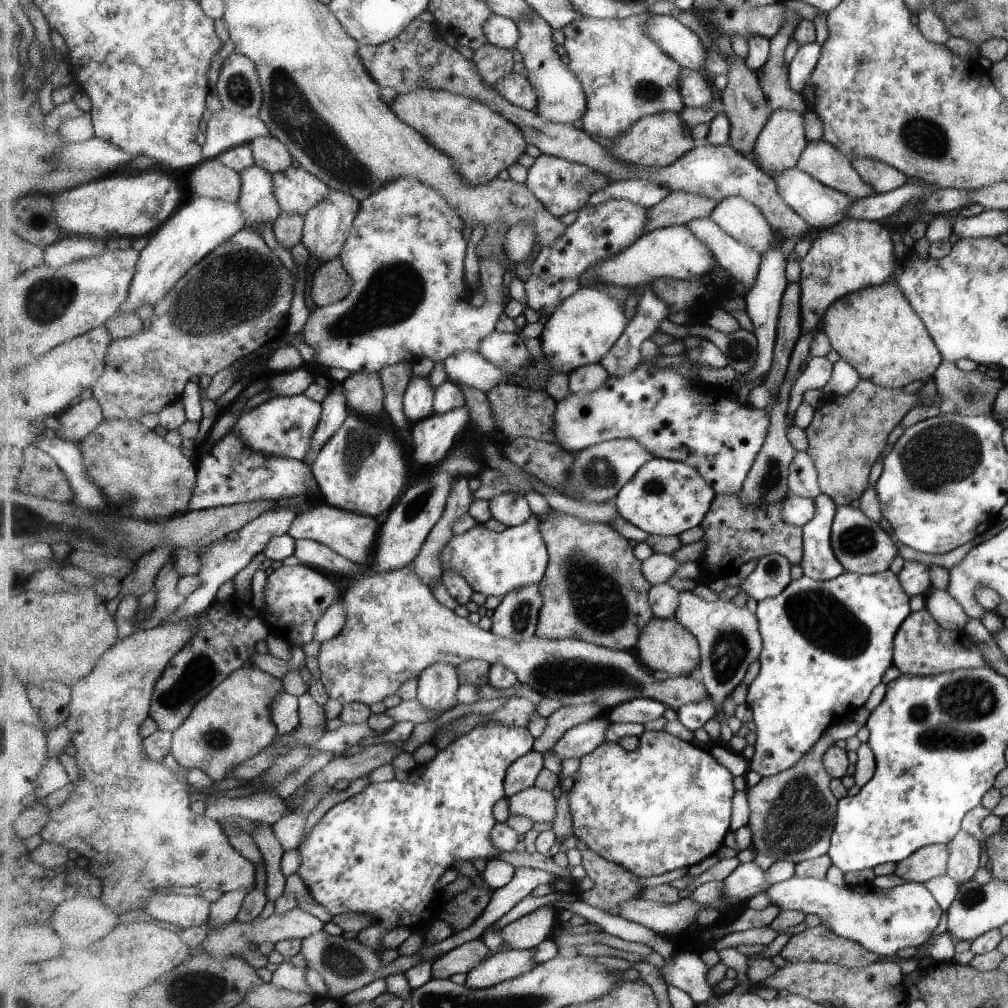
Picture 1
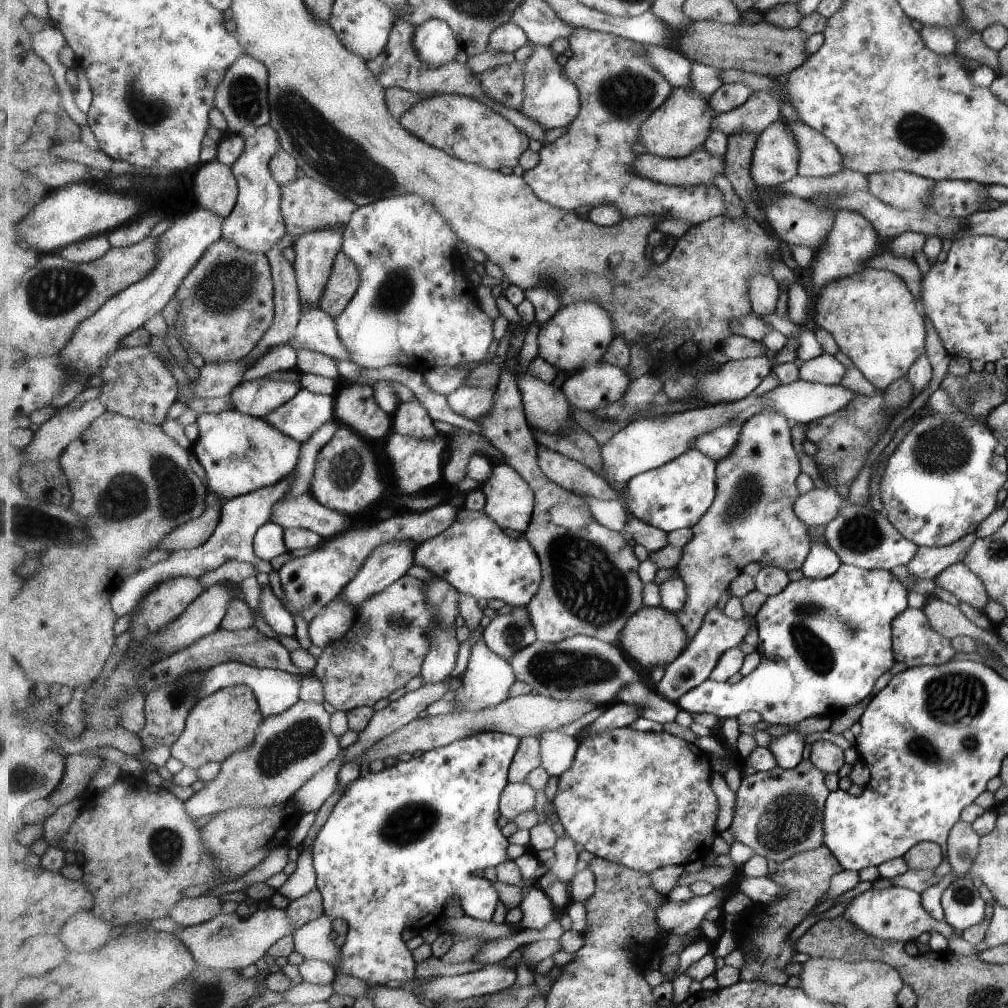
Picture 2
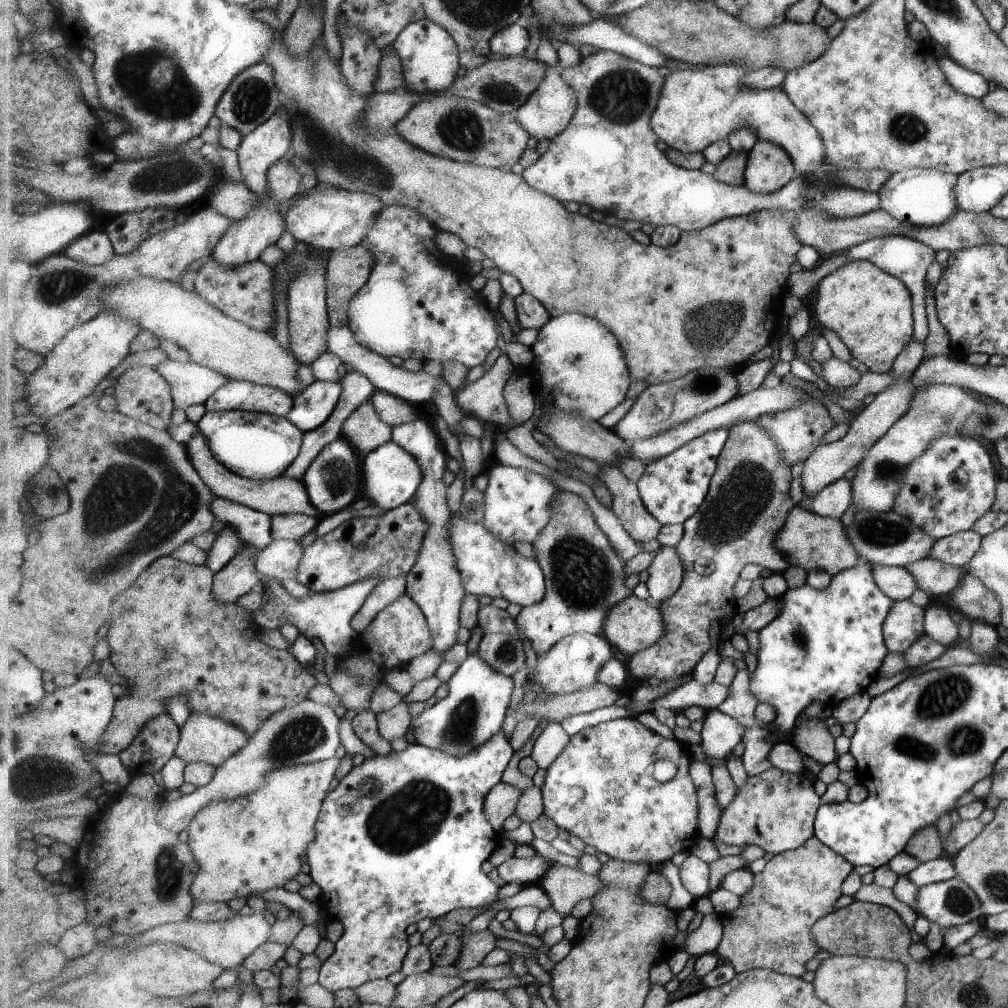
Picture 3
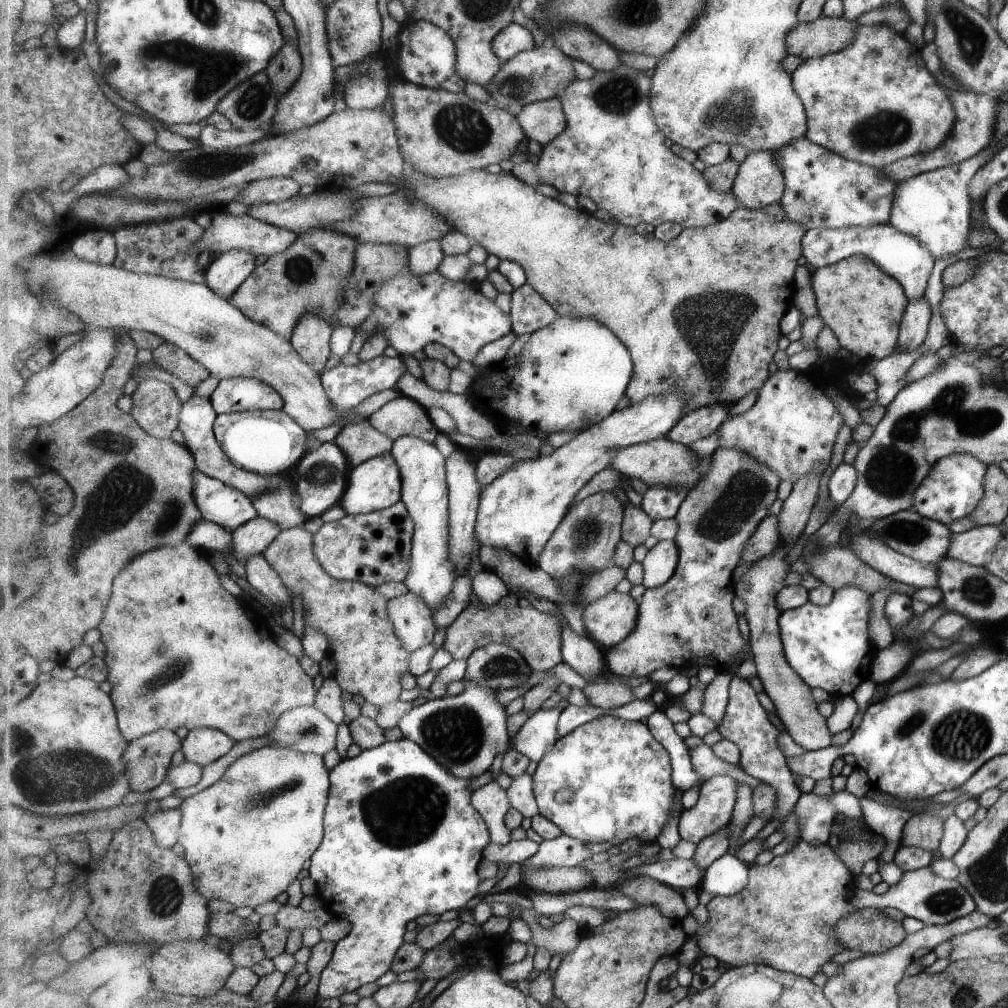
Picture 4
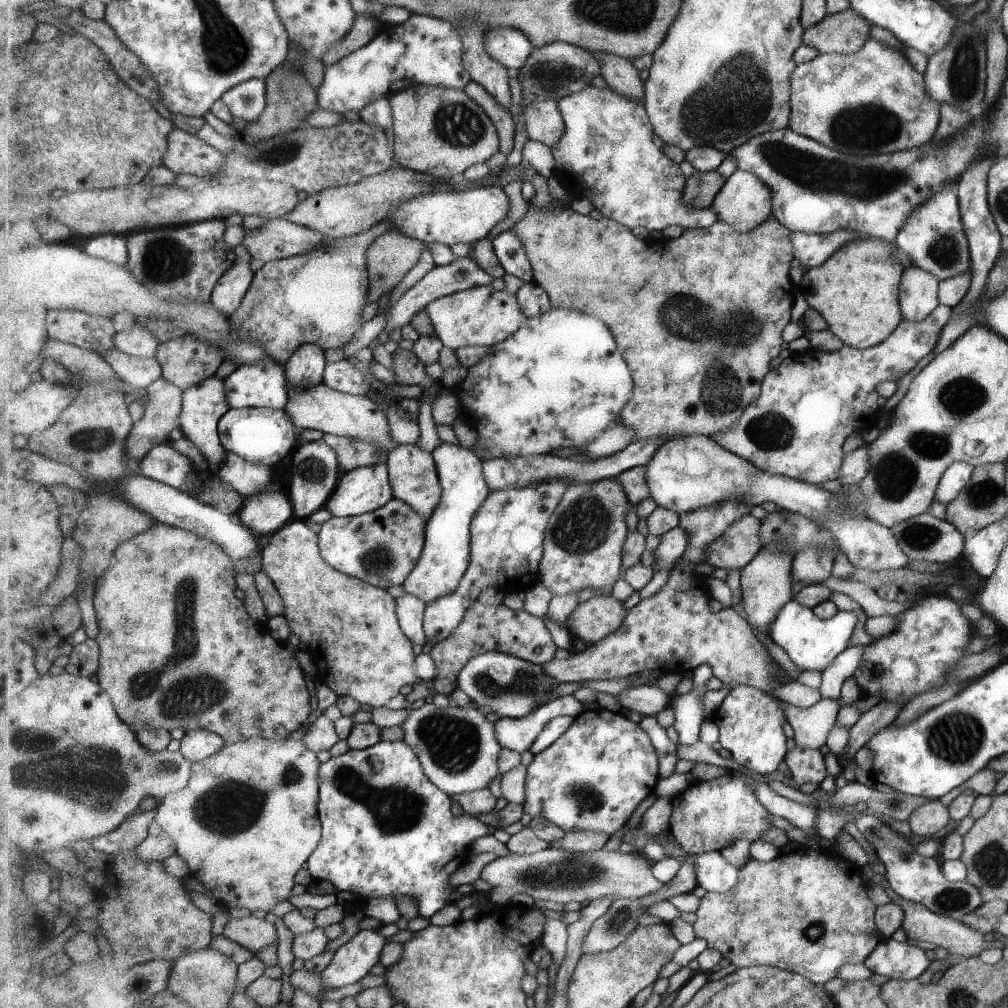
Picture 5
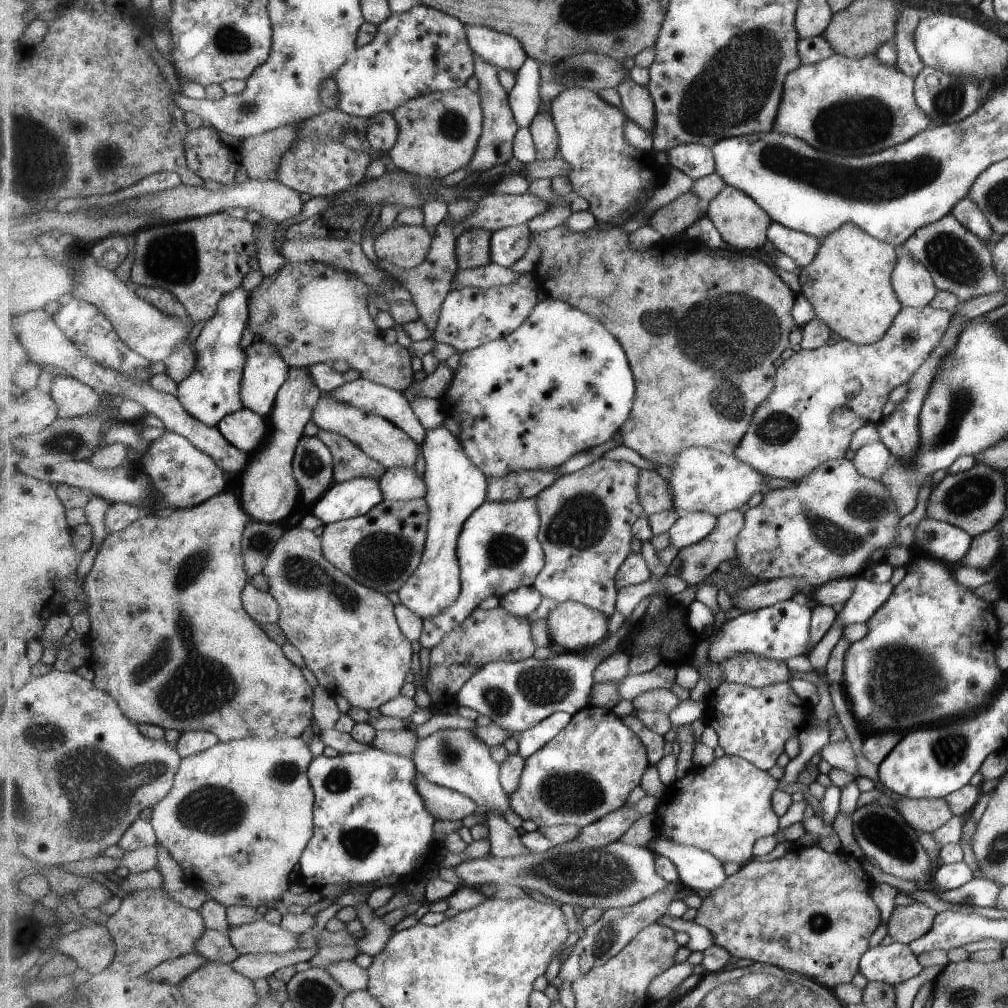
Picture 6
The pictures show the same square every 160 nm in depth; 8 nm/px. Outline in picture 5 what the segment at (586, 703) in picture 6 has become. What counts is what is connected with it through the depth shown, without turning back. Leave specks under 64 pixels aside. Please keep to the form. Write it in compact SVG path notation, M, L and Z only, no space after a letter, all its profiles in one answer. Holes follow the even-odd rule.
M487 651L471 659L458 674L457 681L457 686L461 687L471 700L478 704L479 709L511 719L523 719L533 715L545 703L557 699L551 698L549 694L553 686L561 683L546 673L544 665L533 664L528 660L499 651Z

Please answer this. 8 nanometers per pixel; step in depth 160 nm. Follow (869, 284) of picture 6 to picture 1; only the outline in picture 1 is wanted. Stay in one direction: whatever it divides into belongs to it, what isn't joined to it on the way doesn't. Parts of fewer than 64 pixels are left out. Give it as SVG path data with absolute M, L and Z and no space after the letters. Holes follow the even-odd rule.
M893 282L861 288L847 297L841 296L827 308L822 318L823 333L829 339L831 348L859 374L860 379L872 384L902 388L913 381L931 377L942 363L942 354L927 333L926 326Z

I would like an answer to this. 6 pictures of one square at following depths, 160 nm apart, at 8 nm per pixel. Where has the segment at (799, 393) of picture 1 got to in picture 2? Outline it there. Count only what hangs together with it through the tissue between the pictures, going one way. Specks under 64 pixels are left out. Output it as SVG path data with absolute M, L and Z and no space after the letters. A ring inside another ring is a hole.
M823 353L807 362L802 362L799 369L801 380L824 385L837 385L845 374L845 368L834 356Z

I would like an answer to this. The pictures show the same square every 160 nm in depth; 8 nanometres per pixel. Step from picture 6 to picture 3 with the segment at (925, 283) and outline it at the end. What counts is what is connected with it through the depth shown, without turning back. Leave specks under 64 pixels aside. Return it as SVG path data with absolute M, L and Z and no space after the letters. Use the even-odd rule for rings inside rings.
M911 338L905 346L903 346L902 352L899 352L899 356L895 356L891 376L893 376L893 382L889 386L885 386L881 392L875 395L875 399L871 404L864 406L854 419L849 423L849 428L845 432L843 438L839 438L836 442L831 444L825 444L813 452L804 463L804 470L800 478L803 478L803 486L805 486L806 496L809 494L815 494L821 488L828 486L844 476L844 474L857 466L861 462L863 455L867 454L867 450L871 448L887 429L899 416L903 416L909 408L909 400L913 398L913 392L915 388L909 384L911 382L911 376L913 376L913 370L919 366L923 357L923 344L921 342L915 342L914 338Z

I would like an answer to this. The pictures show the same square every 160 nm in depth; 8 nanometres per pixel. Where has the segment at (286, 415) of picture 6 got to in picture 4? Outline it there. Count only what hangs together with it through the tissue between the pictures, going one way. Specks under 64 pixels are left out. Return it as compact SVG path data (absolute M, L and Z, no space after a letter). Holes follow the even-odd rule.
M305 315L297 325L290 340L297 352L312 368L321 374L325 371L327 360L331 356L331 334L335 327L331 321L319 315ZM257 515L234 530L235 556L239 562L253 555L263 555L267 547L279 536L282 526L267 517Z

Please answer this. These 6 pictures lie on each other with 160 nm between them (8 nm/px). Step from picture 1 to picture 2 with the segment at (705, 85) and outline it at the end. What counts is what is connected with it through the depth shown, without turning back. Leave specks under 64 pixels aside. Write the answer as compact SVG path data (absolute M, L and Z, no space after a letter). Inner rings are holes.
M643 44L643 48L647 50L647 56L651 58L649 62L666 77L673 88L694 88L691 70L695 60L690 60L676 48L649 44Z

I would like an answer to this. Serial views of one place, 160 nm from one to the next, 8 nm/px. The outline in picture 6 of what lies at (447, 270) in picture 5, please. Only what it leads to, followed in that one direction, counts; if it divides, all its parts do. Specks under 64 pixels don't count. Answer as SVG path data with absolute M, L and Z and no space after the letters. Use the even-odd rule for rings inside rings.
M495 262L478 268L460 267L455 274L455 280L459 284L459 289L465 287L475 287L487 289L502 285L511 285L519 278L511 268L500 266Z

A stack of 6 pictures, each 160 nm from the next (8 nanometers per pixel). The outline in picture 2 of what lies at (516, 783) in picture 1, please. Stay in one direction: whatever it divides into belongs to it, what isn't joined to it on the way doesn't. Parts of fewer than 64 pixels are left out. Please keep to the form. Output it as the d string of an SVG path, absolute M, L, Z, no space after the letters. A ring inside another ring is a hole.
M522 737L511 764L510 782L525 782L529 773L543 764L543 750L538 737Z

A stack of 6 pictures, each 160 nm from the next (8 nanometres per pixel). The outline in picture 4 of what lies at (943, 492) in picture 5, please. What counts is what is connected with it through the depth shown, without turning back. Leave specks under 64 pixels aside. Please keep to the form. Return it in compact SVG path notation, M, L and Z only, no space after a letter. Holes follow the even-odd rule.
M947 455L935 462L930 472L920 483L912 496L912 506L907 510L919 513L929 520L943 524L967 517L982 499L982 482L987 465L967 455Z

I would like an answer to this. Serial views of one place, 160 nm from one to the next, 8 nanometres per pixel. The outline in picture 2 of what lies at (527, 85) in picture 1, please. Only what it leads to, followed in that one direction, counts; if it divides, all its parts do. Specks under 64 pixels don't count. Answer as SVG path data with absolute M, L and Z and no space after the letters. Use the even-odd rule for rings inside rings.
M514 60L511 64L496 66L477 74L491 100L522 111L525 97L526 66Z

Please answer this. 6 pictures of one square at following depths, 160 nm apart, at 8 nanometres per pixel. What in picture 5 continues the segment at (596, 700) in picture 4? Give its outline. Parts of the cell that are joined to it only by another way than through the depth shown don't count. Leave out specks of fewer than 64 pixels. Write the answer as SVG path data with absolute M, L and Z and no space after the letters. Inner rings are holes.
M654 685L624 689L616 697L622 707L637 711L643 716L656 715L661 709L667 708L673 699L673 695Z

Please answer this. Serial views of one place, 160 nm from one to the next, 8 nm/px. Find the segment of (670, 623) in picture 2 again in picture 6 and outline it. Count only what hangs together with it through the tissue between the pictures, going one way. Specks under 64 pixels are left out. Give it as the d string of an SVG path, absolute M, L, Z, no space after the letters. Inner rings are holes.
M572 600L560 602L550 612L548 618L554 643L573 653L584 653L600 644L610 634L609 626L612 625L612 618L607 618L601 610Z

